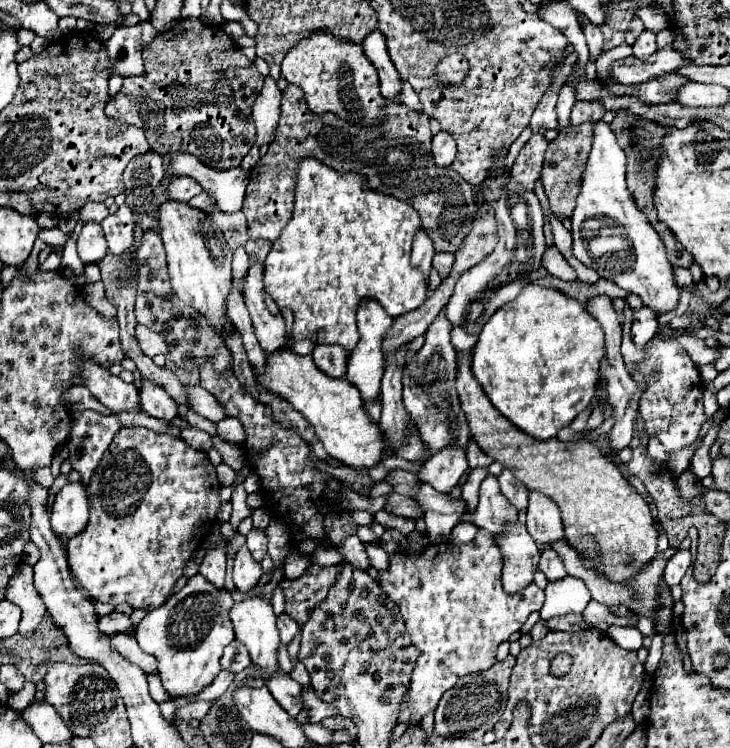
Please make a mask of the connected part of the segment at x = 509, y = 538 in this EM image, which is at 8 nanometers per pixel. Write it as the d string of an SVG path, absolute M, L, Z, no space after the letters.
M513 523L505 527L503 535L495 537L505 565L503 565L503 589L507 593L519 593L533 583L533 575L539 565L539 547L527 533L525 525Z

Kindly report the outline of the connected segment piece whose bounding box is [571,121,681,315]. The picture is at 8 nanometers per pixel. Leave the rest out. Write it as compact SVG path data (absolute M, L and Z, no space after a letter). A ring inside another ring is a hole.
M593 123L593 149L583 173L581 193L577 197L577 207L571 217L573 223L573 255L587 267L593 267L603 279L613 281L621 289L641 297L653 313L675 311L681 295L681 287L675 281L673 267L667 261L665 245L659 239L653 225L637 209L633 193L625 183L625 153L619 147L613 131L607 123ZM599 237L621 237L627 241L627 253L591 253L589 245Z

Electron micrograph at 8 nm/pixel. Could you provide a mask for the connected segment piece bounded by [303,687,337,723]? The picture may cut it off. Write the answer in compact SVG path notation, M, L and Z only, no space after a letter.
M311 687L303 689L303 709L309 711L311 723L321 723L321 719L337 715L337 709L333 705L329 705L329 703L317 699L317 695L313 693Z

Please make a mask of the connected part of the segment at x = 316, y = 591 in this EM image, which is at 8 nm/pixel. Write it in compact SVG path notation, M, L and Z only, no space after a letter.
M311 563L303 577L283 579L281 589L285 595L285 613L291 615L291 619L295 619L299 625L303 625L309 619L309 613L319 603L323 603L327 591L339 579L341 569L341 563L333 567L321 567L317 563Z

